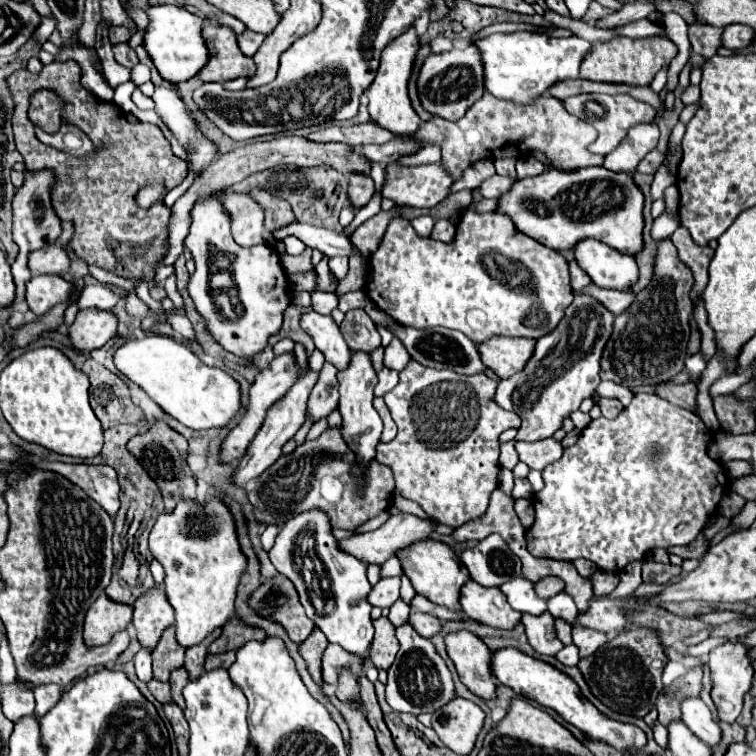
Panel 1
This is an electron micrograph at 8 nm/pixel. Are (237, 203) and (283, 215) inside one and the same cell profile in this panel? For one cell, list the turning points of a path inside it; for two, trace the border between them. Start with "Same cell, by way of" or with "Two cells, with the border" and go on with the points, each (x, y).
Two cells, with the border (249, 194), (249, 196), (252, 197), (252, 199), (256, 203), (258, 203), (258, 205), (261, 205), (265, 219), (264, 227), (270, 233), (273, 234)

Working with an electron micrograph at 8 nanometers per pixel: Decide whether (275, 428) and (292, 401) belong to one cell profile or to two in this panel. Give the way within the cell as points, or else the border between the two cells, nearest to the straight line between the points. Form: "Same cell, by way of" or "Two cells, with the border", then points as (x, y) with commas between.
Same cell, by way of (284, 414)

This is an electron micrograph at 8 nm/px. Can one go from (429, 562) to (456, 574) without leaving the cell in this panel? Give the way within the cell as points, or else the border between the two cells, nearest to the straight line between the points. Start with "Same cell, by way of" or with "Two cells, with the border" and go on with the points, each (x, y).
Same cell, by way of (451, 573)

